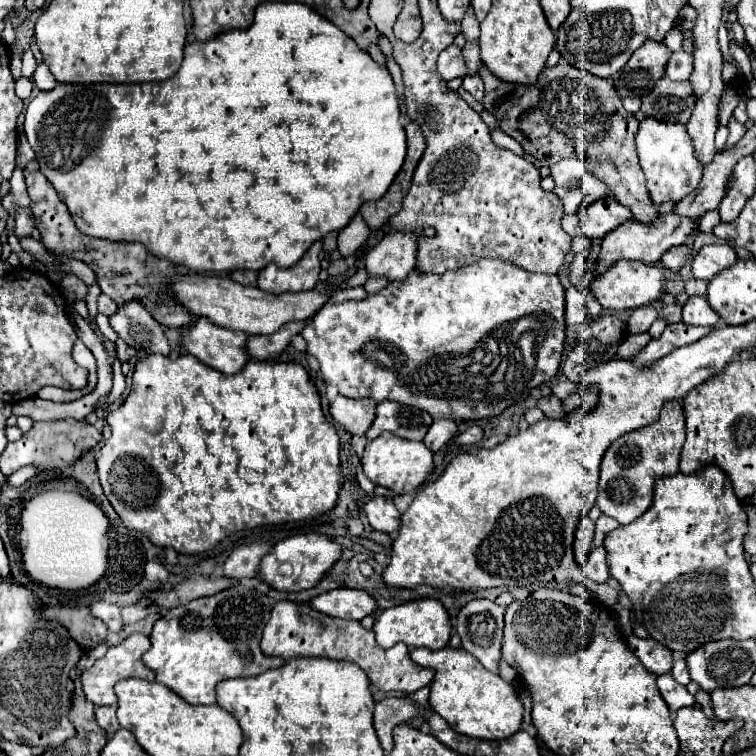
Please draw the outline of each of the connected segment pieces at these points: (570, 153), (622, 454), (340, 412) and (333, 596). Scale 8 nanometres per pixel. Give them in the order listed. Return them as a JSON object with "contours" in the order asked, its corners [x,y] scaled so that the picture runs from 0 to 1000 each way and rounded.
{"contours":[[[[741,79],[735,87],[722,87],[706,111],[664,108],[640,85],[635,85],[632,98],[643,114],[640,143],[656,153],[661,172],[667,172],[683,188],[688,188],[688,193],[698,204],[709,206],[709,212],[717,220],[733,220],[743,209],[770,209],[780,217],[780,222],[788,217],[786,233],[807,249],[807,259],[812,265],[825,270],[839,283],[839,291],[847,291],[847,296],[862,296],[862,291],[868,291],[870,278],[860,265],[852,228],[844,217],[841,193],[839,193],[844,159],[839,156],[839,151],[825,146],[815,116],[804,106],[783,101],[778,95],[767,95],[767,90],[757,90],[746,79]]],[[[889,529],[878,534],[870,558],[831,571],[820,577],[812,587],[807,587],[807,593],[796,606],[788,669],[802,683],[810,683],[820,693],[833,693],[841,685],[847,685],[857,675],[865,659],[865,643],[857,643],[860,640],[857,632],[870,635],[876,630],[892,630],[894,624],[899,624],[897,608],[905,587],[905,574],[907,571],[905,571],[902,534]]],[[[447,524],[437,534],[437,548],[444,561],[471,577],[481,577],[497,550],[497,532],[492,526],[458,526]]],[[[444,778],[423,788],[415,788],[407,796],[407,802],[434,815],[444,815],[455,820],[479,820],[481,815],[497,807],[497,794],[481,780]]]]}

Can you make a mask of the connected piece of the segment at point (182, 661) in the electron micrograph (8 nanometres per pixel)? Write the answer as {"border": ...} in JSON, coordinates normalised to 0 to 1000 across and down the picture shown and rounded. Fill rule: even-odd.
{"border":[[[312,772],[310,778],[299,778],[283,788],[259,791],[246,802],[222,807],[204,825],[198,839],[201,857],[188,868],[188,873],[206,889],[206,902],[220,905],[249,931],[286,931],[283,910],[288,902],[299,897],[333,897],[376,878],[376,873],[354,870],[344,860],[344,844],[357,807],[360,799],[354,786],[325,772]],[[225,812],[230,815],[225,817]],[[267,815],[283,817],[278,823],[278,817]]]}

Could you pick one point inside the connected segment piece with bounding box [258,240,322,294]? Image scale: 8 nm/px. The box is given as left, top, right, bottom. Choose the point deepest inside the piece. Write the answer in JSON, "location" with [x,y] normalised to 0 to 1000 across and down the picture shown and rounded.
{"location":[401,365]}

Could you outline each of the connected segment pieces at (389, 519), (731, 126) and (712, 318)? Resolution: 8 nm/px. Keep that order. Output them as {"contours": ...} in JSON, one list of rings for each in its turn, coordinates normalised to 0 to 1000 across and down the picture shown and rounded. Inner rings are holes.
{"contours":[[[[495,656],[479,669],[489,696],[500,704],[524,704],[529,698],[529,677],[521,664],[508,656]]],[[[968,153],[968,156],[966,156],[966,161],[963,161],[963,172],[966,172],[966,177],[963,177],[960,196],[963,196],[963,193],[968,193],[968,190],[974,190],[974,188],[984,180],[987,167],[984,167],[984,164],[979,164],[979,161],[974,161],[974,156]]],[[[915,392],[902,407],[902,426],[915,431],[950,431],[952,418],[937,405],[937,397],[929,392]]]]}

